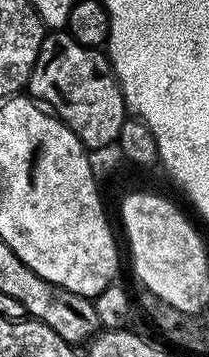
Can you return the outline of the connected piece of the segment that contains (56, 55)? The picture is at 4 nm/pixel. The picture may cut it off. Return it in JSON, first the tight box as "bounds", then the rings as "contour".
{"bounds":[29,29,129,149],"contour":[[[55,29],[44,34],[37,53],[37,61],[31,70],[29,95],[30,98],[50,108],[88,149],[107,147],[110,143],[112,146],[119,138],[121,125],[129,117],[127,104],[123,102],[123,90],[119,88],[119,78],[111,68],[110,58],[98,47],[86,47],[73,41],[73,37],[63,29]]]}

